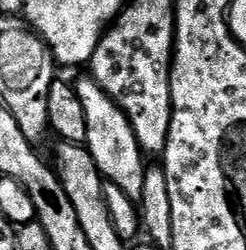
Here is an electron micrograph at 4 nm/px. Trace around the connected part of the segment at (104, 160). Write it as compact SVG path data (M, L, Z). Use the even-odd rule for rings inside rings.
M91 78L75 81L74 87L78 98L82 101L82 110L86 113L86 138L84 144L88 153L94 158L100 175L105 181L114 183L125 191L125 194L135 202L141 200L146 167L145 153L134 134L134 126L130 118L120 109L116 101Z

